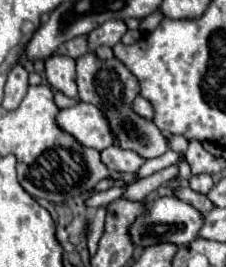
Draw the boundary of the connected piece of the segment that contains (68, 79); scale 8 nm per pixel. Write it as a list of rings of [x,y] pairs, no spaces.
[[[52,55],[44,61],[48,83],[68,97],[76,97],[76,61],[66,55]]]

